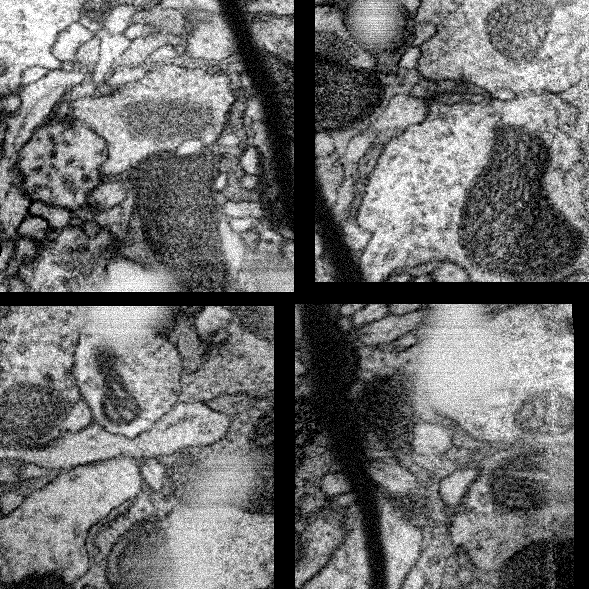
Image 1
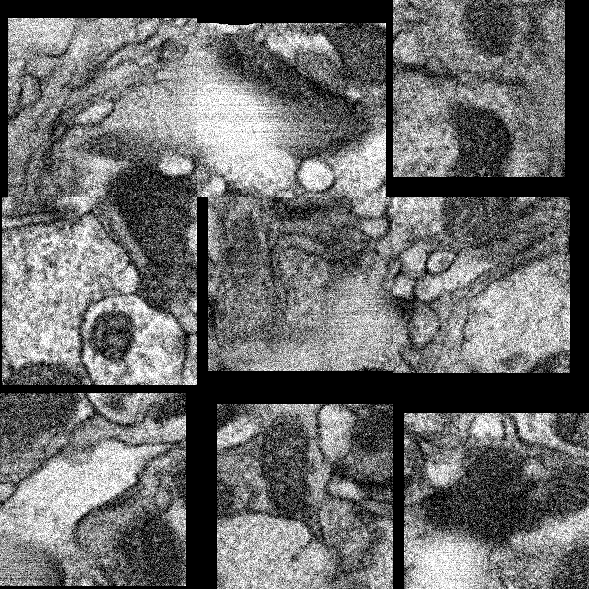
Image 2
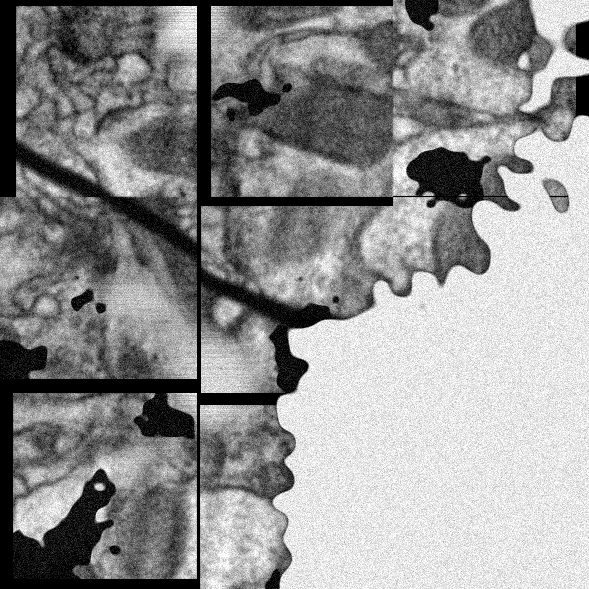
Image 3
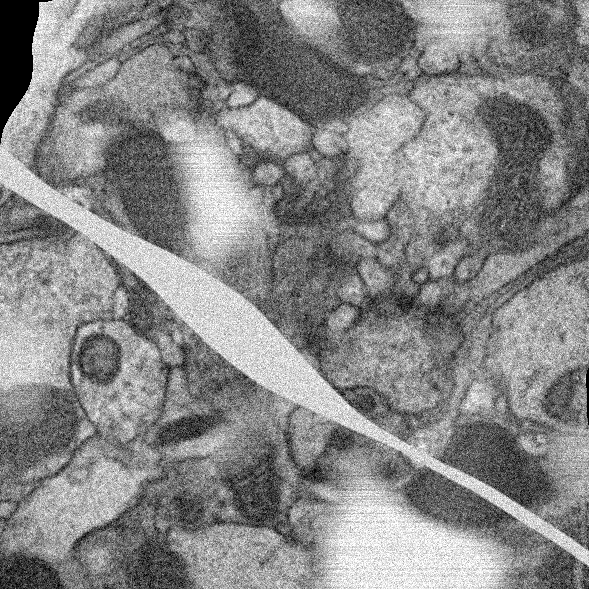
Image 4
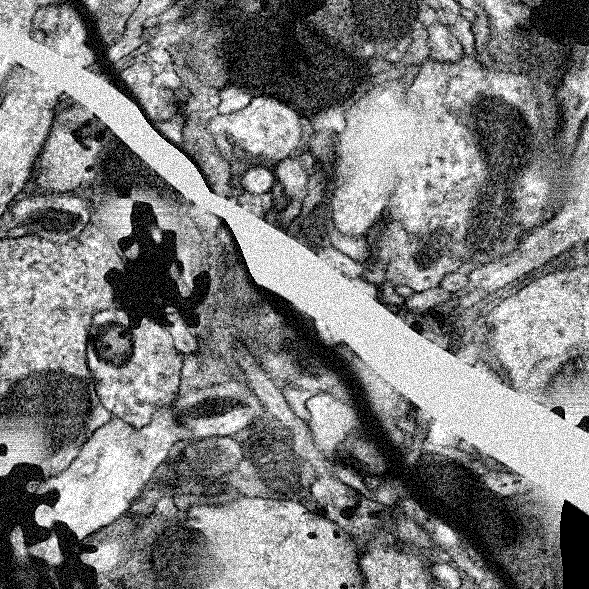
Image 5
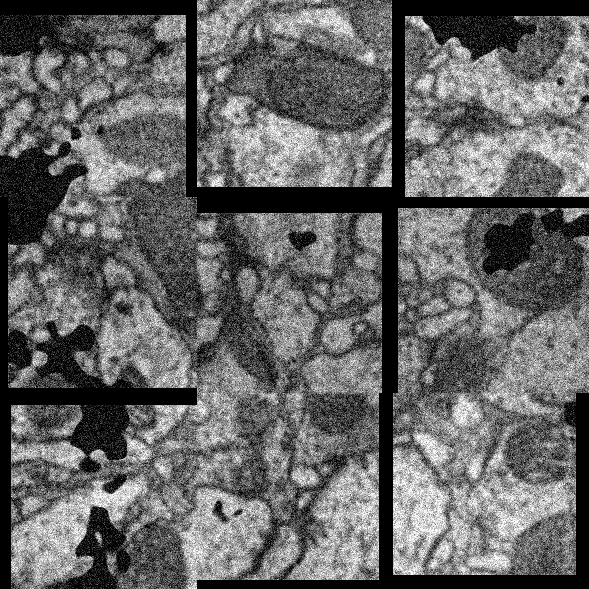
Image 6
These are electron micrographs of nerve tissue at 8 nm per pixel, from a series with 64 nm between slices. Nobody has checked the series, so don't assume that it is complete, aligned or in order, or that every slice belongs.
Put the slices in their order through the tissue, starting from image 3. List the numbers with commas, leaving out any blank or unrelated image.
3, 6, 1, 2, 4, 5

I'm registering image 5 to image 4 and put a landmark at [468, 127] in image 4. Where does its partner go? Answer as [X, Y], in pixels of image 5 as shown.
[461, 133]

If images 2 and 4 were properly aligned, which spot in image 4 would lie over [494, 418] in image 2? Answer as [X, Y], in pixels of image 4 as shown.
[485, 395]

